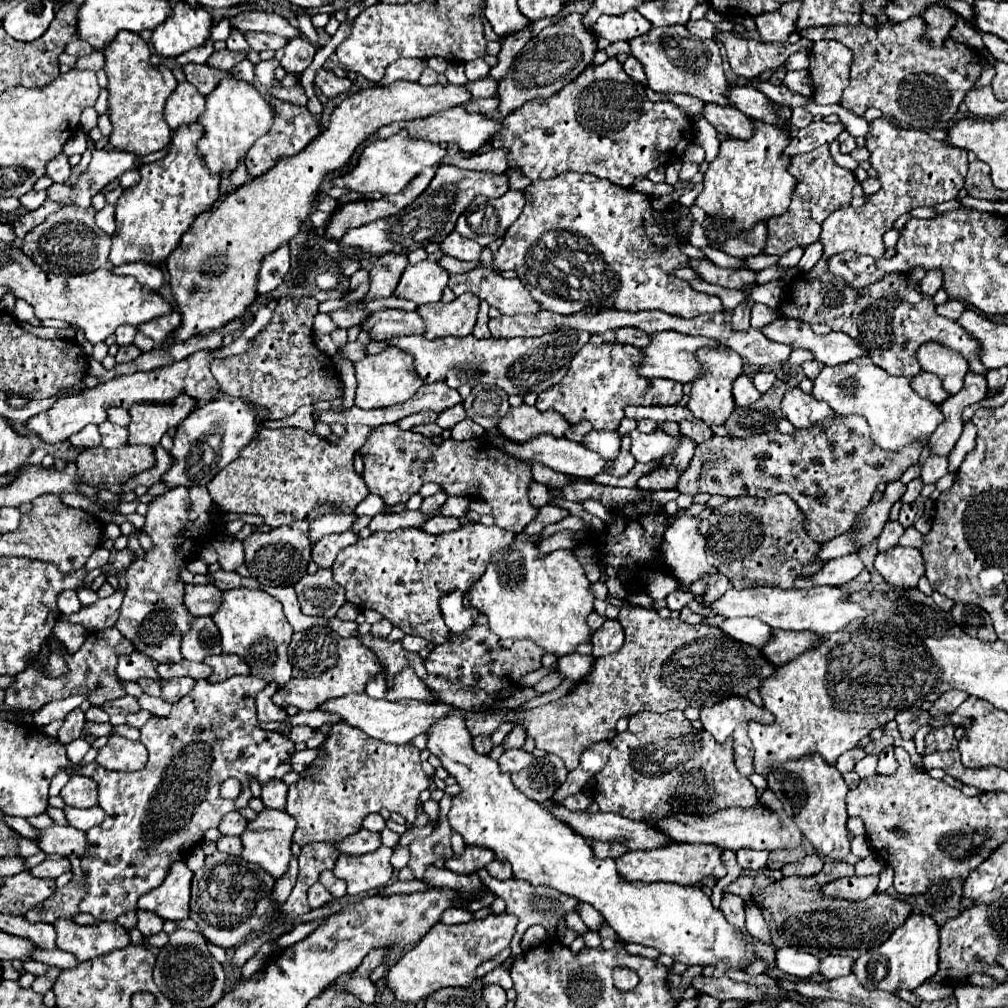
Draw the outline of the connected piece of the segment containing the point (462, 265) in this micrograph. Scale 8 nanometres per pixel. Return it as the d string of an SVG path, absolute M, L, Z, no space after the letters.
M446 254L438 260L438 264L440 264L444 270L448 270L450 274L458 274L458 272L466 272L466 270L473 270L477 267L485 267L481 261L465 262L458 260L458 258L450 258L450 256L446 256Z

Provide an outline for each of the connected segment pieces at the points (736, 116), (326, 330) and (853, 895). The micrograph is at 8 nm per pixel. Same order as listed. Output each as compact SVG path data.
M718 104L704 106L704 118L720 134L726 134L730 138L746 140L754 134L754 120L732 106L718 106Z
M319 312L315 318L313 323L313 332L318 335L330 334L337 327L332 322L329 314Z
M850 876L838 878L820 888L822 896L846 898L846 900L866 900L876 892L878 876Z

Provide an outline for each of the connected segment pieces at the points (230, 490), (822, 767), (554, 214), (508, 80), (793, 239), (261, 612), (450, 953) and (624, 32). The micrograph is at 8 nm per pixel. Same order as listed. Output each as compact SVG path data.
M346 426L346 436L340 438L338 444L332 444L316 434L310 434L302 428L278 428L278 430L260 430L256 438L240 452L240 458L230 462L226 468L222 468L210 482L208 492L216 504L220 504L226 512L236 514L260 514L268 526L278 528L291 524L297 520L304 520L306 514L318 504L318 502L332 502L340 506L340 510L346 510L346 514L352 514L356 504L368 494L368 488L362 480L362 476L356 474L352 468L352 456L366 444L366 438L370 436L370 426Z
M818 754L786 762L770 772L768 788L776 792L778 800L784 804L786 814L794 814L794 822L802 834L812 842L818 854L830 860L842 860L850 854L850 836L848 836L848 814L846 814L846 792L848 786L842 774L826 764Z
M566 172L566 174L560 174L556 178L550 178L550 180L538 180L538 182L532 182L528 188L522 190L524 198L526 198L526 206L520 214L520 218L510 226L510 230L506 232L504 236L504 242L500 246L500 250L494 254L494 264L496 268L504 268L504 270L516 270L518 272L518 278L524 282L524 286L528 288L528 292L532 294L532 298L536 302L542 304L544 310L552 310L552 312L558 312L558 314L574 314L574 312L582 312L586 310L586 306L614 306L616 310L628 310L628 312L638 312L638 310L660 310L660 312L666 312L666 314L674 314L674 316L680 316L680 318L696 318L700 314L710 314L710 312L724 312L726 308L722 306L720 298L718 296L710 296L710 294L704 294L704 292L696 292L686 280L680 280L676 278L672 272L678 270L678 268L684 268L690 258L686 254L680 252L680 248L688 242L688 228L694 224L692 220L692 214L690 214L690 208L686 206L668 206L664 212L662 212L662 224L656 222L654 218L654 208L652 208L652 198L644 192L634 192L630 188L620 188L620 186L614 186L606 180L598 180L594 178L594 174L578 174L578 172Z
M568 14L566 18L558 20L556 24L544 28L536 42L534 38L522 48L522 54L518 54L506 74L504 80L498 84L498 98L500 106L488 114L494 120L504 120L512 110L520 108L524 102L534 98L548 98L550 94L556 94L562 86L578 78L578 74L590 66L594 52L596 52L596 36L588 32L582 24L582 14Z
M820 146L812 152L798 154L790 160L788 172L796 178L796 190L792 196L790 210L768 222L768 242L766 254L786 254L794 246L808 246L818 240L822 222L838 208L844 208L852 200L852 188L858 184L854 174L834 162L828 146Z
M226 590L222 598L220 610L212 616L216 622L220 636L222 636L222 650L226 654L238 654L250 666L252 676L276 682L284 686L292 678L292 666L288 662L288 644L294 634L292 626L288 624L282 604L264 594L260 590Z
M490 914L482 920L470 920L456 926L438 922L438 926L432 926L432 930L428 930L422 940L388 970L384 986L394 990L398 1004L416 1004L420 998L428 998L434 990L448 986L470 986L476 980L476 968L510 946L516 924L518 918L512 914Z
M630 10L620 16L602 16L598 22L592 26L592 32L600 38L606 38L610 42L618 40L630 40L636 36L646 34L652 28L652 22L646 20L640 12Z

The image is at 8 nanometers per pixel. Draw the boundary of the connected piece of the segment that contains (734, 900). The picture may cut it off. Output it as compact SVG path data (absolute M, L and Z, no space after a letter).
M724 892L722 902L720 902L720 910L724 912L724 916L730 924L734 924L738 930L746 932L746 926L744 926L744 900L740 896Z

